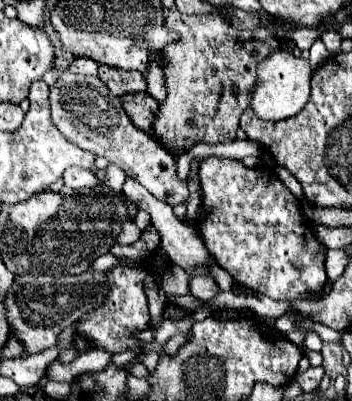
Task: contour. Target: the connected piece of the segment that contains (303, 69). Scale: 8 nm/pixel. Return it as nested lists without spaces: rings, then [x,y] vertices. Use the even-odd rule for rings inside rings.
[[[278,50],[274,54],[270,54],[264,64],[258,66],[258,80],[254,84],[254,92],[252,92],[252,100],[250,100],[250,108],[254,110],[254,114],[262,120],[284,120],[290,118],[294,114],[298,114],[304,104],[310,98],[310,78],[312,78],[312,68],[308,64],[308,60],[304,58],[296,58],[284,50]]]

